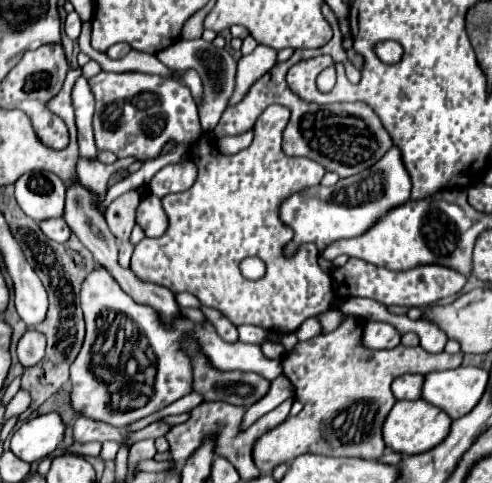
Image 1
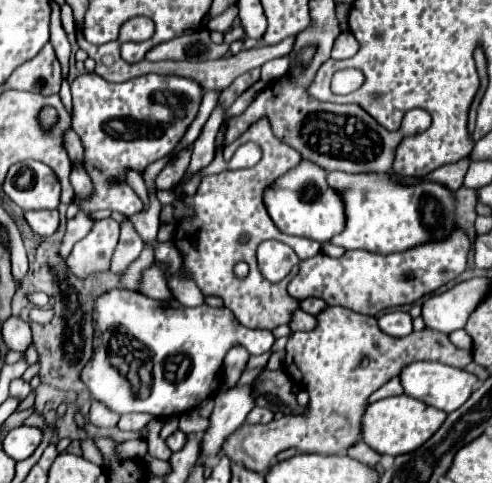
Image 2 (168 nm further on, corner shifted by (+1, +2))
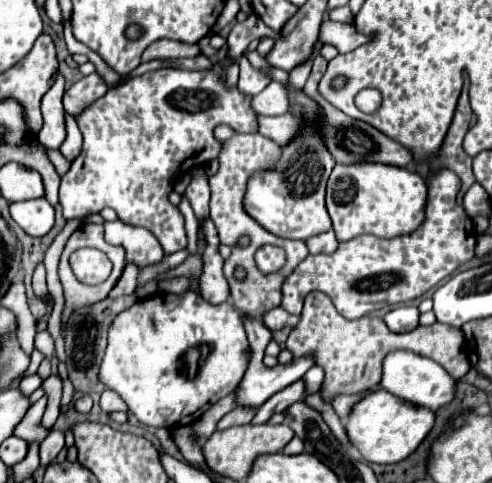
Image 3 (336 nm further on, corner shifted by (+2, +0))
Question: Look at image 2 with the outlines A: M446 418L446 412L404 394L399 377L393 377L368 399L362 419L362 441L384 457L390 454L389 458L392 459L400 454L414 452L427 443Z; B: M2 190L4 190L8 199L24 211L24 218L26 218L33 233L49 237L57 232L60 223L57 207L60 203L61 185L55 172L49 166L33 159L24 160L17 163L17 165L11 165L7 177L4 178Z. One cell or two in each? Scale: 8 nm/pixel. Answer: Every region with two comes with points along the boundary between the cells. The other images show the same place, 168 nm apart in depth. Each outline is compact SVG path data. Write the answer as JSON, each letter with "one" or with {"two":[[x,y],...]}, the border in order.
{"A":{"two":[[403,394],[382,397],[368,403]]},"B":{"two":[[56,210],[34,209],[24,212]]}}

